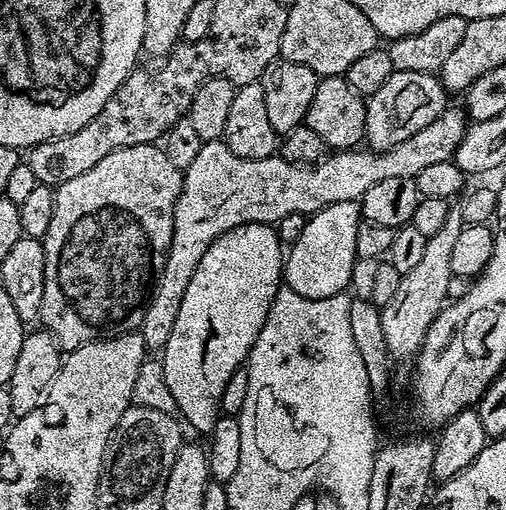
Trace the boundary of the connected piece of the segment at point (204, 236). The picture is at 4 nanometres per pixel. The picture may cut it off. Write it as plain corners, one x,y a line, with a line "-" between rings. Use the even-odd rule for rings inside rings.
447,106
435,118
435,122
431,122
427,126
423,126
423,130
415,130
415,134
411,134
411,138
406,138
404,142
399,142
399,146
391,146
391,150
386,152
374,152
372,150
337,150
332,154
326,155
324,158
317,161
316,164
290,164
289,161
283,159
279,154
274,154
269,157
259,158
252,160
251,158
241,158
233,154
228,146
225,145
220,139
212,140
209,143
202,143
201,149
195,156
194,160
186,163
183,168
183,179
181,181
181,193
177,199
175,206
175,214
173,215
173,233
171,234
171,246
167,258
163,262
163,270
157,275
157,283
153,285
153,294
149,298
149,303
145,305
145,313
143,314
143,322
140,326
140,334
145,343
146,349
164,350
167,346
167,338
171,338
171,329
175,327
175,317
179,314
179,305
183,302
183,294
187,290
187,282
191,282
191,274
195,274
195,266
199,266
199,258
203,258
203,254
207,254
207,250
211,246
211,242
215,242
215,238
219,238
223,234
227,234
227,230
235,230
235,226
243,226
244,224
272,224
276,225
277,222
287,215
291,214
312,214
326,208
328,204
335,202
347,202
348,200
360,201
363,194
367,194
367,190
371,190
371,186
375,186
375,182
383,182
383,178
414,178
421,170
426,169
427,166
434,165
435,162
447,162
453,159
453,154
459,142
463,140
463,134
467,127
467,116
464,111
461,112
453,106

